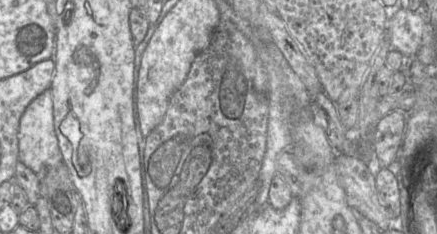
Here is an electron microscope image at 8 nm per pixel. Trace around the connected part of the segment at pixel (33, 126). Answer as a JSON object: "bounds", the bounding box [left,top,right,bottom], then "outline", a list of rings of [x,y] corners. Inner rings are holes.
{"bounds":[18,88,63,174],"outline":[[[51,88],[25,109],[18,129],[19,161],[35,174],[63,162],[54,128]]]}

